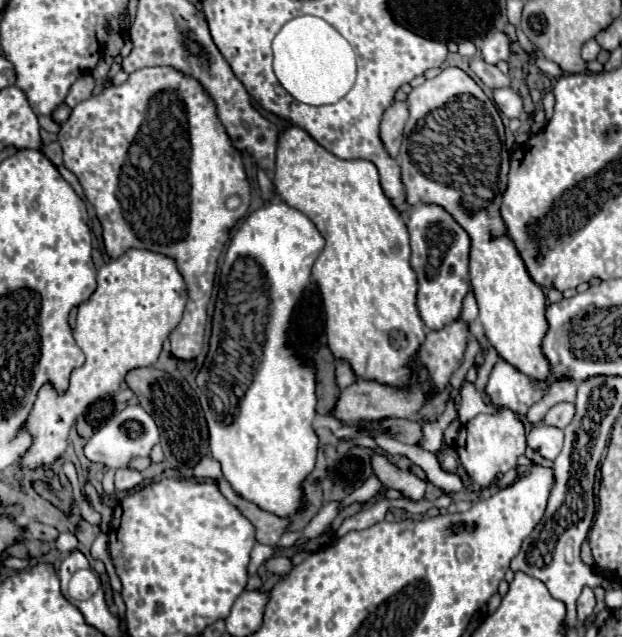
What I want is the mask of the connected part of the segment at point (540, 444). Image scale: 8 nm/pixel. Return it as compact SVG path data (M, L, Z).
M546 423L532 425L532 429L528 433L528 447L550 461L554 461L558 457L560 449L562 449L562 441L564 441L562 429L548 427Z

